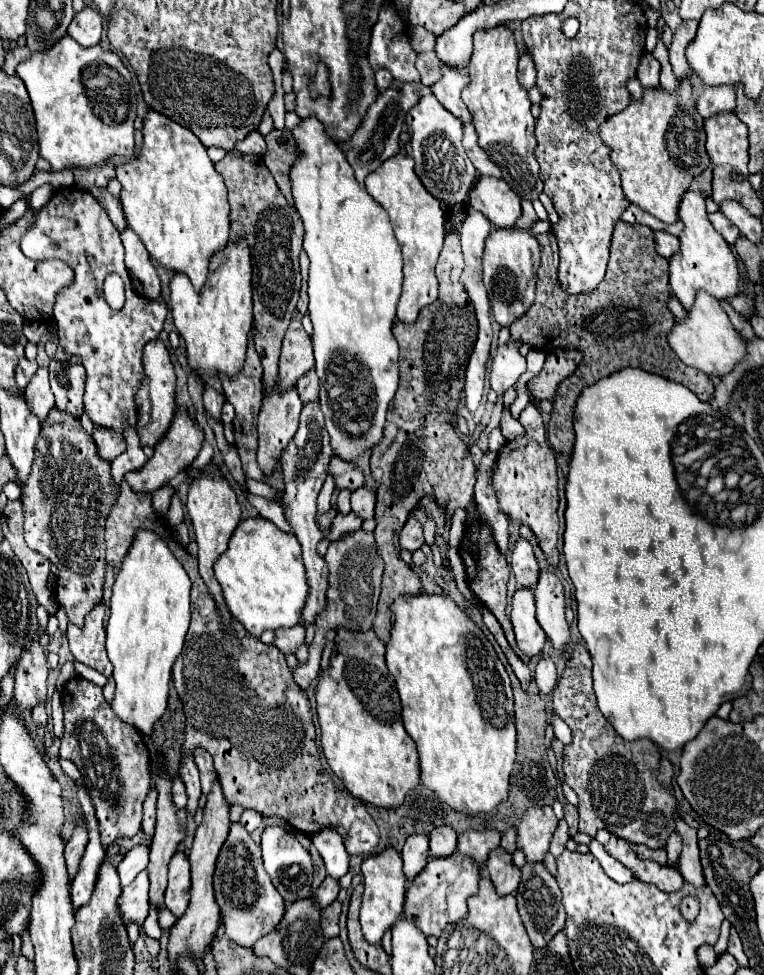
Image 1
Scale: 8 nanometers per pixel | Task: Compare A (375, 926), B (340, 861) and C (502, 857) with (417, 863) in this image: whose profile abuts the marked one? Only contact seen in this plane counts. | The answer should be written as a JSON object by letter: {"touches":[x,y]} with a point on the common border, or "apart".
{"A":{"touches":[402,867]},"B":"apart","C":"apart"}

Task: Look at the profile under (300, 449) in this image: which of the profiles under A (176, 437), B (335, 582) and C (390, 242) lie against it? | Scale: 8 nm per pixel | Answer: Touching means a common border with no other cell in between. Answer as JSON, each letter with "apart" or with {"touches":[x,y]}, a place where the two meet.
{"A":"apart","B":{"touches":[326,589]},"C":{"touches":[325,426]}}

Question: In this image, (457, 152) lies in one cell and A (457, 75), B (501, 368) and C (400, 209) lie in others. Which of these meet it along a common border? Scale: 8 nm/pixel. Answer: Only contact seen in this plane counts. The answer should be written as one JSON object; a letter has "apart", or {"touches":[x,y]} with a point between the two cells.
{"A":{"touches":[445,108]},"B":"apart","C":{"touches":[420,179]}}

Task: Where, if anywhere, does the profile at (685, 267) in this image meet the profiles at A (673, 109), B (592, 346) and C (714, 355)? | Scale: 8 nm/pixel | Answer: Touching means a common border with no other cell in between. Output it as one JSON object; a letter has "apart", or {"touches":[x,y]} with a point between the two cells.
{"A":{"touches":[679,202]},"B":{"touches":[668,277]},"C":{"touches":[706,292]}}

